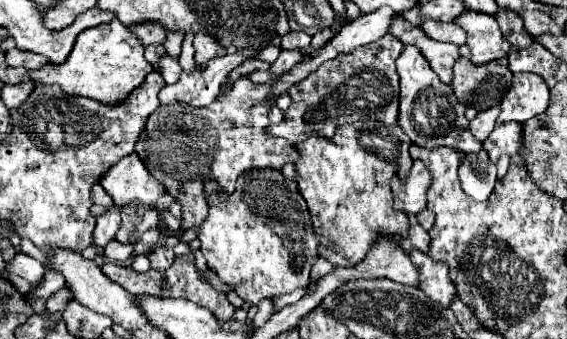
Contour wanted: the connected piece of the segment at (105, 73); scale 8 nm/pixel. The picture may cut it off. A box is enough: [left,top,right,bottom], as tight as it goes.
[30,20,154,106]

